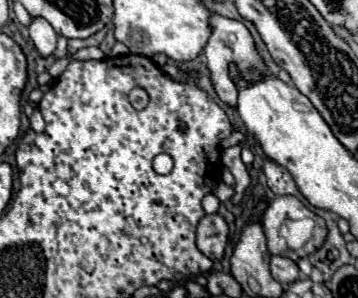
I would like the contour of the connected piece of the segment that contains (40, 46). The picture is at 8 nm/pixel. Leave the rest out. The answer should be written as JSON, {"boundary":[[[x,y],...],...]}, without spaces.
{"boundary":[[[34,18],[28,32],[30,32],[30,38],[32,38],[38,54],[42,58],[50,58],[56,50],[56,40],[58,40],[58,34],[54,32],[54,28],[44,18]]]}

